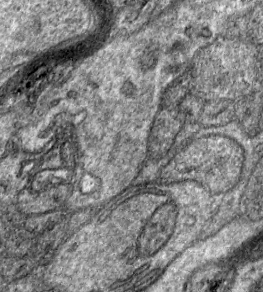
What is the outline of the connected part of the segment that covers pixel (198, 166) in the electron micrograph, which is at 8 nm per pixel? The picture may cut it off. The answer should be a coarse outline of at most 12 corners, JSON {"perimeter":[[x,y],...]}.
{"perimeter":[[191,139],[163,167],[165,184],[192,180],[221,196],[239,181],[242,147]]}

